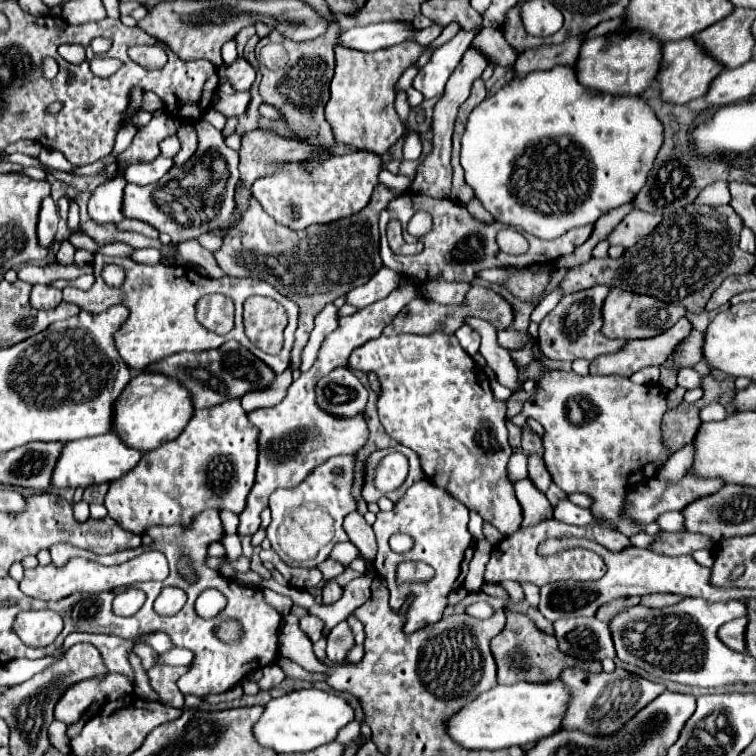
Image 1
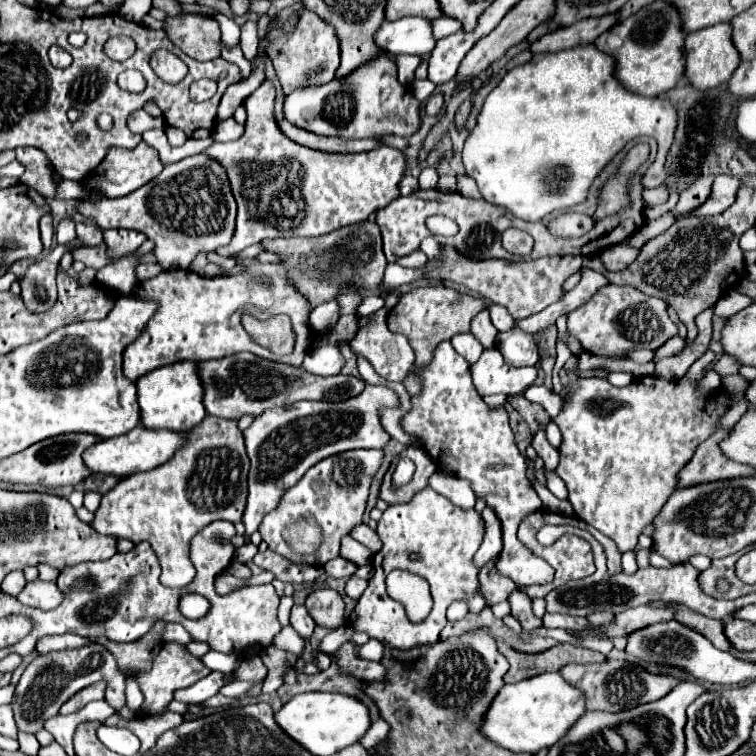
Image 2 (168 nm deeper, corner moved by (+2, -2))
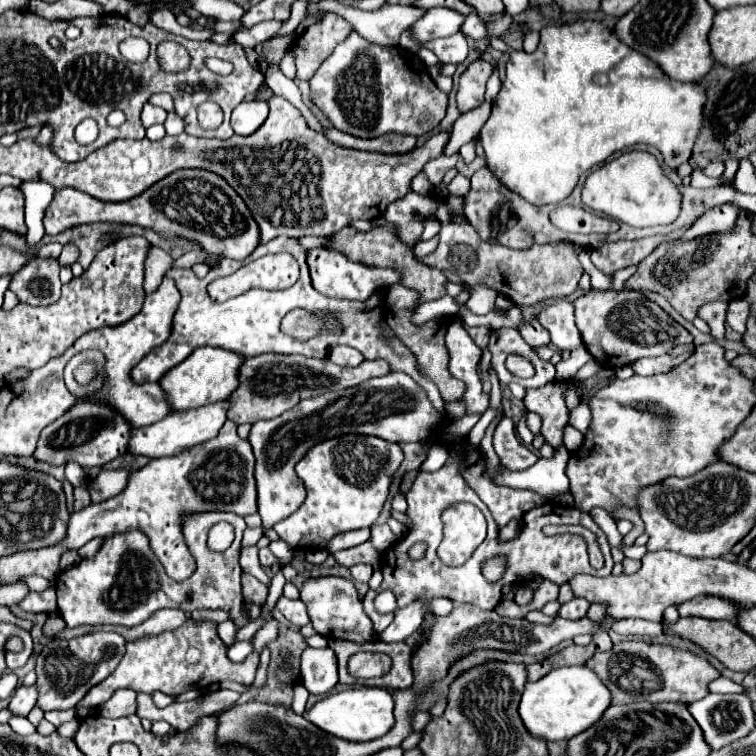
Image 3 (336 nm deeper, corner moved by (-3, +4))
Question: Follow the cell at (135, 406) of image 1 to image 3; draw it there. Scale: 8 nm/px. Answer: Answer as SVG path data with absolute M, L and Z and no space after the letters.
M197 348L189 358L173 366L159 380L159 386L165 392L167 406L173 412L181 412L181 410L193 410L227 400L227 396L237 388L237 368L241 362L243 356L225 352L223 348Z

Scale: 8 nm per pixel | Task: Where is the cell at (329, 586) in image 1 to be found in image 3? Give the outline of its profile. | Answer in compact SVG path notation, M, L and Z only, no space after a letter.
M311 578L305 580L301 588L301 600L307 606L309 618L313 628L325 636L325 638L341 638L341 640L351 640L351 642L367 642L375 638L375 632L371 632L371 620L363 612L363 604L357 596L357 590L351 580L345 578Z

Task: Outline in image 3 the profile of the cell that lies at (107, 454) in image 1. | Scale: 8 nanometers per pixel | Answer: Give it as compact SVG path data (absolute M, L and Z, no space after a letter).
M227 402L209 404L203 408L195 408L191 412L171 412L169 416L165 416L163 420L151 424L151 426L133 428L129 442L127 442L127 450L135 456L147 456L147 458L177 456L183 450L189 450L195 444L201 444L201 442L213 438L219 432L219 428L225 424L225 420L227 420L225 414L227 414Z

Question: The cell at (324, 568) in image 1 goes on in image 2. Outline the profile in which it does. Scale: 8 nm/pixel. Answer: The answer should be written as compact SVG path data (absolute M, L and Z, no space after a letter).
M334 558L334 560L330 560L330 562L326 562L326 566L324 566L324 570L330 574L330 576L334 576L334 578L348 578L348 576L352 576L354 572L356 572L356 564L354 562L350 562L350 560L344 560L344 558Z

